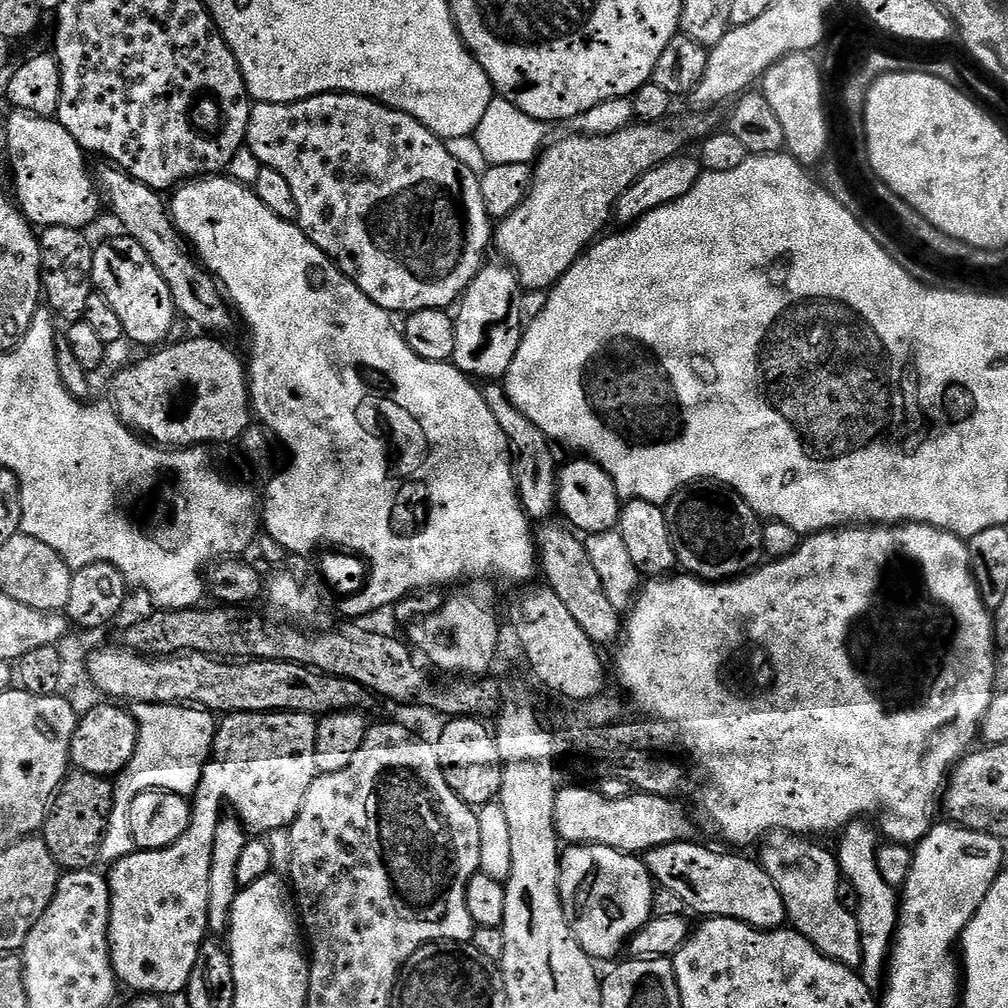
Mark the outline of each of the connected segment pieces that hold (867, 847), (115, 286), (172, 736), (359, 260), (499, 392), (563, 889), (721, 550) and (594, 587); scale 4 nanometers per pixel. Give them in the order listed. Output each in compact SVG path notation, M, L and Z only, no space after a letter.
M864 818L852 820L842 830L839 837L841 848L840 852L838 851L838 863L843 879L848 880L854 886L854 890L858 890L858 910L855 914L858 930L862 934L862 962L858 971L866 986L876 990L881 987L886 976L886 965L890 960L896 925L900 919L900 905L897 889L886 886L882 874L878 874L878 832L873 825L872 829L868 822Z
M119 235L95 245L92 254L92 283L95 291L104 296L106 302L110 302L110 307L118 313L125 341L152 344L148 346L163 345L172 330L172 323L178 320L170 286L166 286L166 278L158 274L158 266L150 262L150 254L146 254L145 249L138 246L132 236Z
M137 704L134 708L138 730L138 748L134 758L115 777L112 789L112 820L127 821L130 802L146 790L161 788L191 797L202 778L204 763L212 755L212 743L216 737L217 717L195 706L182 704Z
M323 92L320 96L307 96L304 100L295 100L292 104L253 103L246 146L253 152L261 166L270 170L278 170L282 178L286 178L290 191L294 194L294 202L298 202L298 214L295 223L325 252L335 264L378 306L382 306L393 314L407 314L431 308L451 309L470 286L470 282L478 274L478 270L486 263L484 251L490 248L494 240L494 224L486 210L486 202L482 202L480 177L474 170L462 166L456 161L450 150L446 150L444 141L436 136L422 122L410 118L410 114L399 112L397 108L388 108L371 96L355 96L349 92Z
M488 382L483 385L482 391L486 400L486 406L490 406L490 414L498 418L498 426L502 426L502 434L506 434L508 447L512 450L512 459L516 470L516 491L520 493L520 501L525 512L536 522L544 522L548 516L558 508L556 489L558 487L558 463L556 456L552 453L553 441L549 440L522 410L510 402L503 383Z
M573 844L563 849L560 857L560 897L568 924L582 950L593 961L608 960L625 951L633 934L652 919L652 889L654 881L639 855L619 852L597 844Z
M698 480L679 488L663 509L677 565L697 580L734 580L759 568L765 559L761 517L726 484L719 484L716 480Z
M541 523L535 533L538 564L542 569L542 576L543 572L545 576L543 579L548 587L554 590L554 594L562 598L571 616L577 620L578 626L586 630L586 638L590 638L598 646L612 643L615 645L622 636L622 613L610 603L610 598L606 598L606 590L602 590L602 581L594 571L590 554L586 554L584 540L571 527L563 523L560 523L561 525L552 523Z

